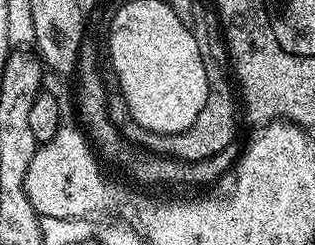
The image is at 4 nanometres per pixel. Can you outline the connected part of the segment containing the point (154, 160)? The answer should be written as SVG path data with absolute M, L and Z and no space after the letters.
M86 97L86 115L80 119L80 125L103 162L111 161L116 168L123 169L138 184L135 186L151 185L154 188L151 190L154 191L174 191L170 189L182 189L185 185L213 186L233 170L240 156L240 145L237 140L228 143L228 147L221 148L216 155L199 161L179 161L174 157L158 156L157 153L143 151L137 145L129 143L113 125L108 107L102 109L102 105L98 105L98 101L90 101L90 97Z

